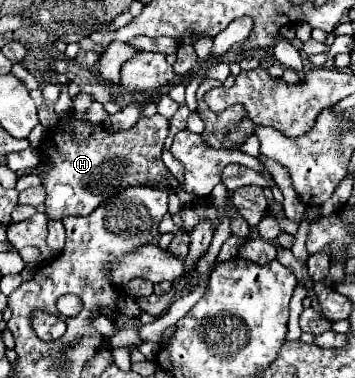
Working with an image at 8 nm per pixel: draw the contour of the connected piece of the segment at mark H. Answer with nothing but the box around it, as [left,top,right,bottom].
[32,92,176,220]

